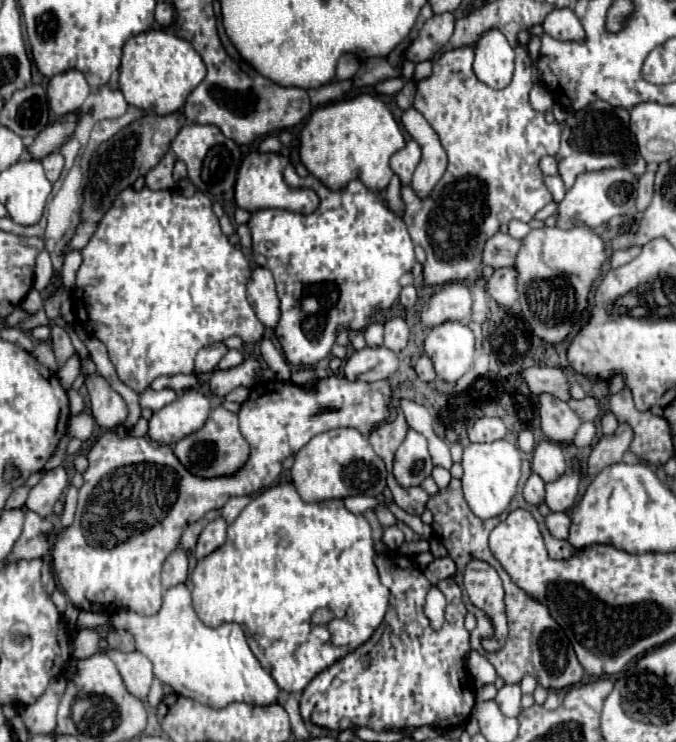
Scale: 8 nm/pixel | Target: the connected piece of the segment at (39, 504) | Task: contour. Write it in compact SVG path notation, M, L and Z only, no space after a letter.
M58 466L54 470L50 470L30 490L28 500L26 500L26 508L40 514L40 516L50 516L54 502L62 498L62 492L66 490L68 484L70 482L68 482L68 474L66 474L64 466Z

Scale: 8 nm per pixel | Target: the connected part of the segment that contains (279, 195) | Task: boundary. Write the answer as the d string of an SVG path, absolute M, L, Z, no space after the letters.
M250 152L238 172L236 204L248 212L256 212L258 208L280 208L280 210L290 210L290 212L298 212L298 214L312 214L318 208L320 200L312 190L306 190L306 188L292 190L286 186L284 178L282 178L282 166L286 162L288 160L282 158L280 154Z

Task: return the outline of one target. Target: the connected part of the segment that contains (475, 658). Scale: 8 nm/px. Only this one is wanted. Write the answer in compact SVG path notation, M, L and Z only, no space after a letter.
M470 652L470 656L466 658L466 668L468 668L468 676L474 680L476 688L482 688L484 684L496 682L494 666L484 656L480 656L478 652Z

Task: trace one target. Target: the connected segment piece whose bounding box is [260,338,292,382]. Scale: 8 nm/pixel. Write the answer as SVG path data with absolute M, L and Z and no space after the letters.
M264 338L264 340L260 342L260 348L262 348L262 358L264 358L266 364L276 372L276 378L288 382L290 376L292 376L292 368L290 368L290 364L286 362L286 358L274 348L274 344L272 344L268 338Z

